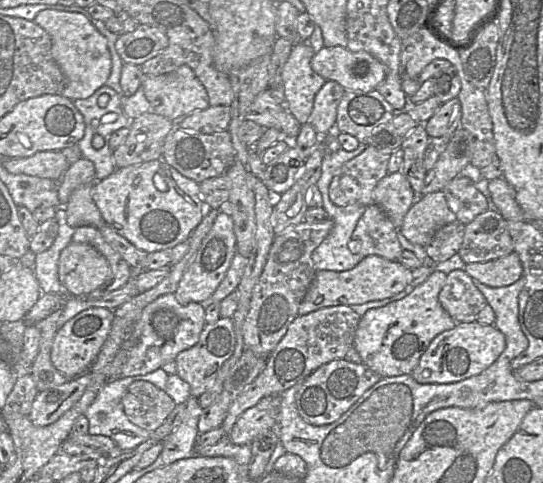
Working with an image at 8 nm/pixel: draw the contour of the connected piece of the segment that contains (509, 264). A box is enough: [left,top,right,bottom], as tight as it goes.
[465,251,523,288]

